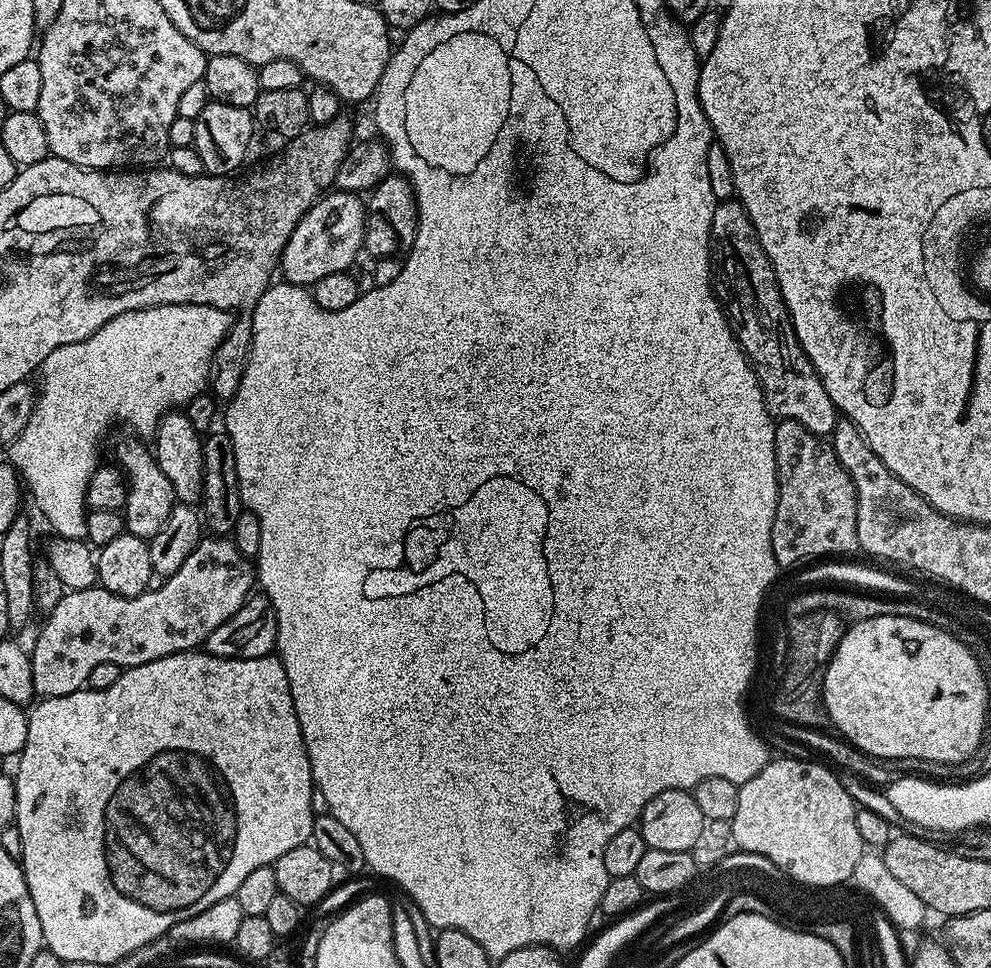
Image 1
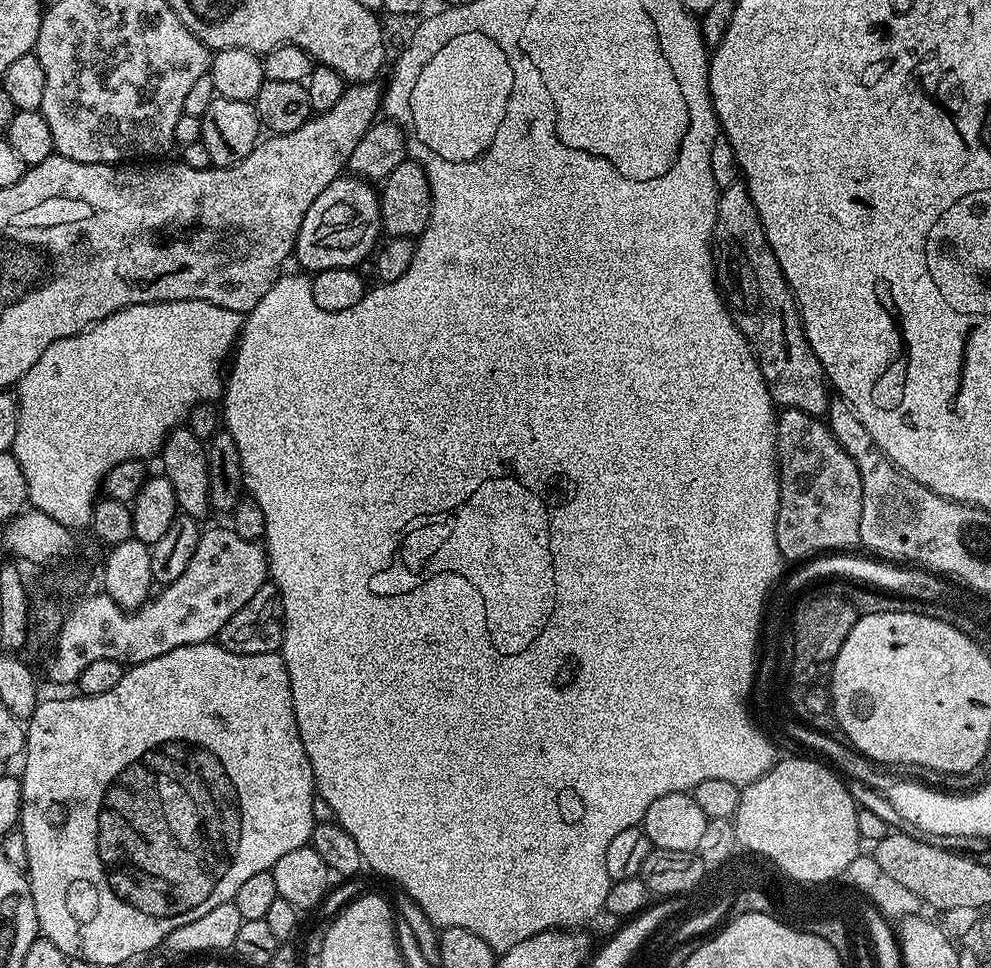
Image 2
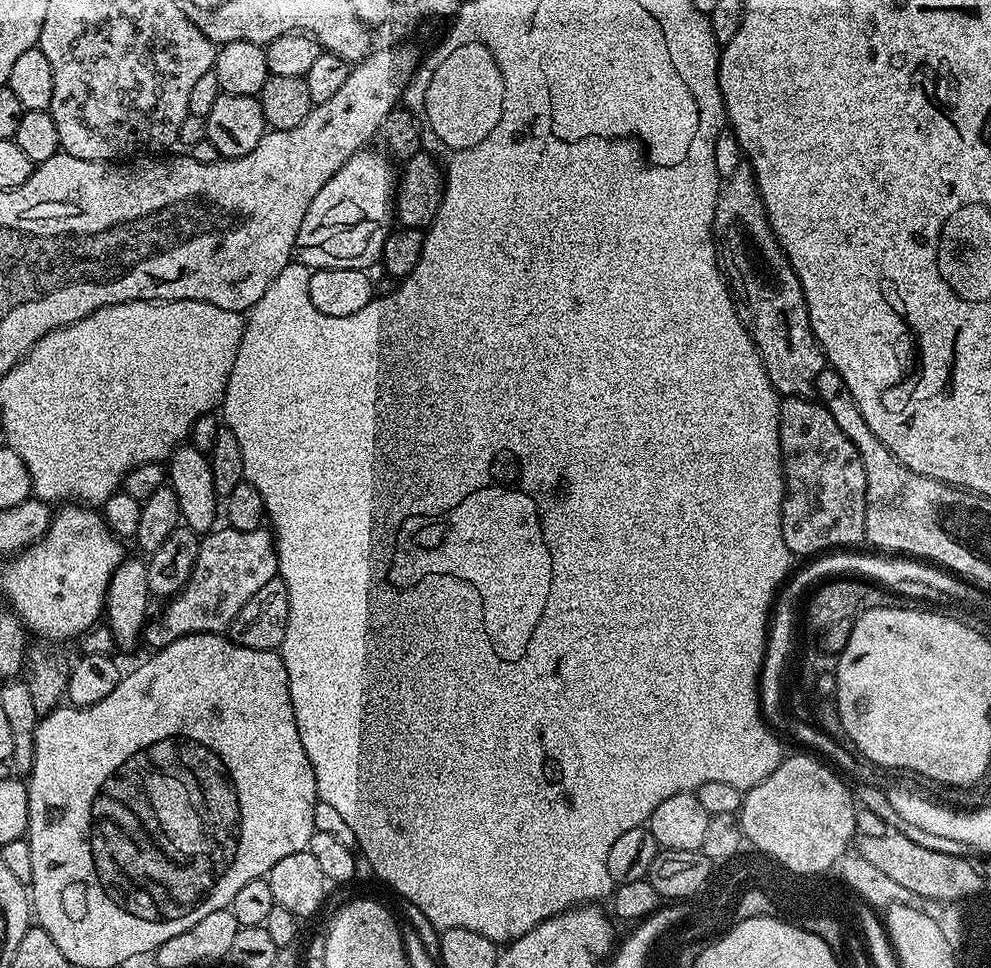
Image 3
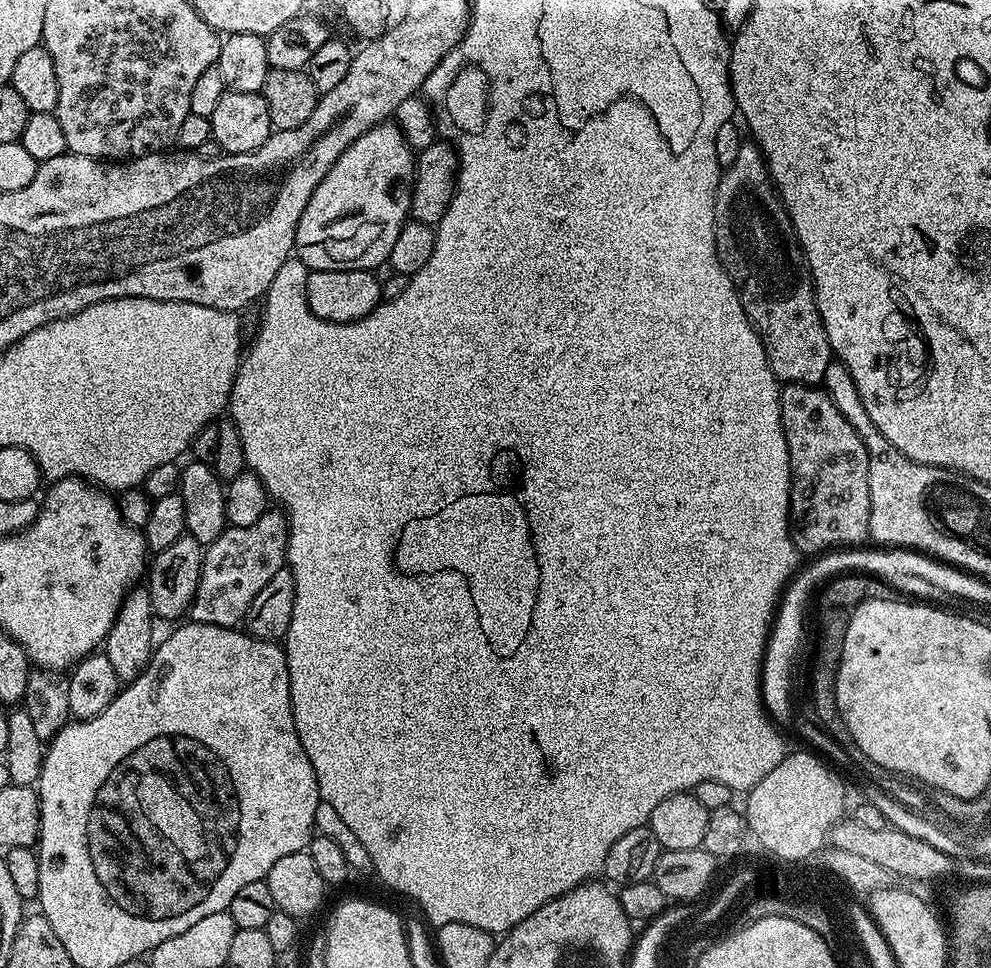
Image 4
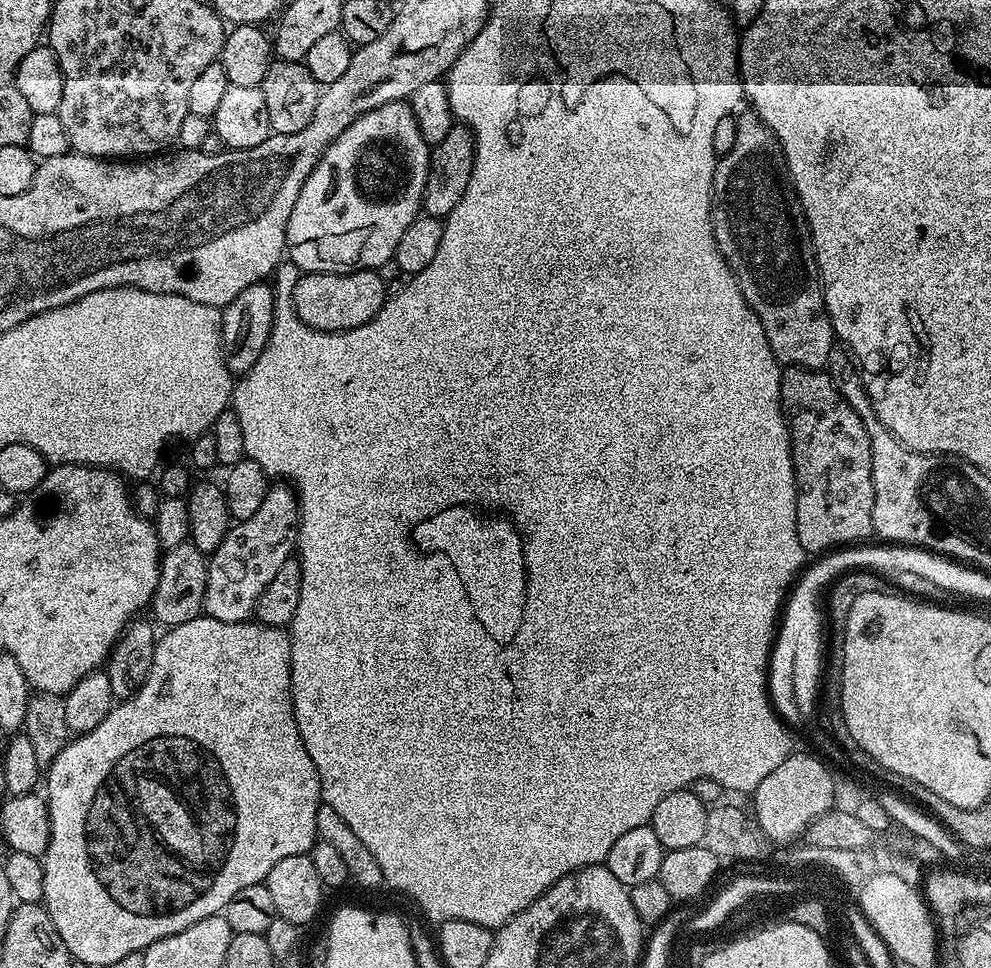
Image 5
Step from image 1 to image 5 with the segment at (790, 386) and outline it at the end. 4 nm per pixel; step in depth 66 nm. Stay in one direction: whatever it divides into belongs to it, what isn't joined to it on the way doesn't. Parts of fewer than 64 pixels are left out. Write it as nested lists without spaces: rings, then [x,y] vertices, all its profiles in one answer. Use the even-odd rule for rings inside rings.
[[[744,111],[736,116],[738,134],[734,138],[734,147],[716,162],[712,183],[712,233],[718,242],[718,250],[736,276],[746,302],[754,314],[758,314],[776,361],[781,366],[820,370],[830,358],[834,333],[824,305],[824,288],[820,284],[812,236],[808,232],[808,223],[804,221],[804,211],[800,209],[800,202],[788,182],[784,155],[776,135],[758,119],[755,112]]]

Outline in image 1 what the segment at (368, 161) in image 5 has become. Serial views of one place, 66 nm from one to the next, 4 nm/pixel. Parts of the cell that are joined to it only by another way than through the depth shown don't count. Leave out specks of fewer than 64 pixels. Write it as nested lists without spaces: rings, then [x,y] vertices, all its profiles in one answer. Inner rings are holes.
[[[329,191],[316,201],[316,205],[296,224],[294,234],[286,242],[278,261],[283,279],[290,284],[311,286],[326,274],[347,272],[353,266],[356,255],[361,255],[364,246],[366,204],[355,192]]]

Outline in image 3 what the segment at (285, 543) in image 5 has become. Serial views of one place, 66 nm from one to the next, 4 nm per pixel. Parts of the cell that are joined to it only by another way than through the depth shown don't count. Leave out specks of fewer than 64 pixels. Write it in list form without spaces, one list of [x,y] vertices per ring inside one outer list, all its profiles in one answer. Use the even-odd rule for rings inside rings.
[[[227,526],[217,527],[207,533],[200,541],[198,562],[194,562],[194,570],[188,579],[188,585],[177,596],[171,597],[161,614],[160,620],[147,625],[146,640],[148,636],[149,649],[159,650],[165,648],[183,636],[215,632],[217,634],[228,630],[234,623],[236,615],[246,606],[246,602],[258,593],[266,582],[278,576],[278,558],[276,557],[276,537],[267,527],[261,526],[258,530],[234,530]]]

